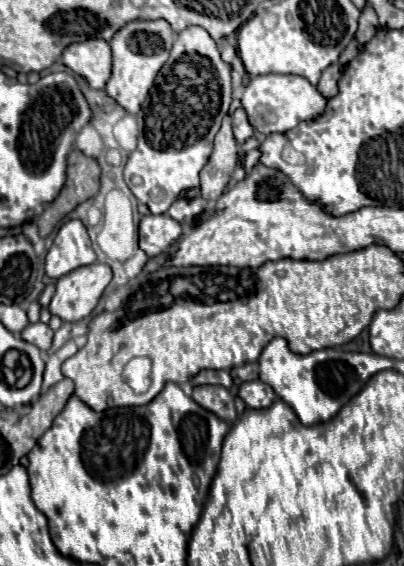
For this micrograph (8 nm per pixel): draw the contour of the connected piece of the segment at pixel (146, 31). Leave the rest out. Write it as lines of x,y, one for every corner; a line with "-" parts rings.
154,20
154,22
132,22
126,24
116,36
112,38
112,76
106,84
106,92
110,98
114,98
128,114
138,114
142,102
148,96
150,86
154,84
156,72
164,66
168,60
168,52
174,42
174,32
168,28
166,20

